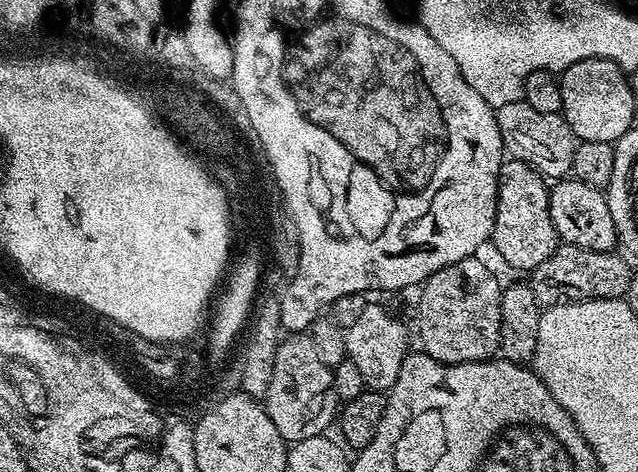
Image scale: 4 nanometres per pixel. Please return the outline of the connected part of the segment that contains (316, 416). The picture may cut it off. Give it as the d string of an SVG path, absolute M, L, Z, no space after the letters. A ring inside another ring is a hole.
M288 334L281 339L274 358L270 390L262 403L285 442L323 436L331 424L333 427L338 416L338 401L332 385L332 369L322 362L311 335Z

